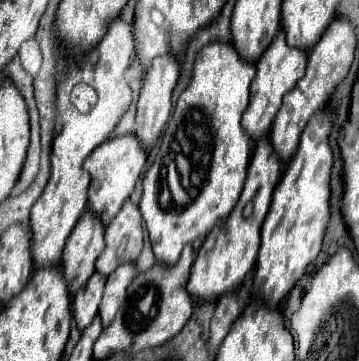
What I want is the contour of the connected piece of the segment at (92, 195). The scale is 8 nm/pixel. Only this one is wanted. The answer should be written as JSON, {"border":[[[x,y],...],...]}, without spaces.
{"border":[[[134,134],[110,138],[108,142],[102,142],[98,148],[94,148],[92,154],[86,158],[84,166],[90,174],[88,210],[96,214],[104,226],[118,214],[122,204],[130,198],[138,178],[144,172],[144,164],[146,164],[146,152],[140,148],[140,142]]]}

